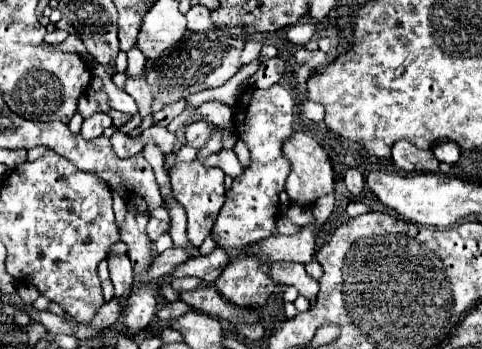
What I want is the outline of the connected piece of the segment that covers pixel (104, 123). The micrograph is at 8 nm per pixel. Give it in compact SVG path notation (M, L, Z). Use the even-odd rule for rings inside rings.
M103 112L93 114L93 116L89 116L89 118L85 118L85 120L83 120L81 136L83 136L85 140L93 140L93 138L101 136L101 134L103 134L103 130L105 130L105 128L109 128L109 126L113 126L113 122L111 122L111 118L109 118L107 114L103 114Z

